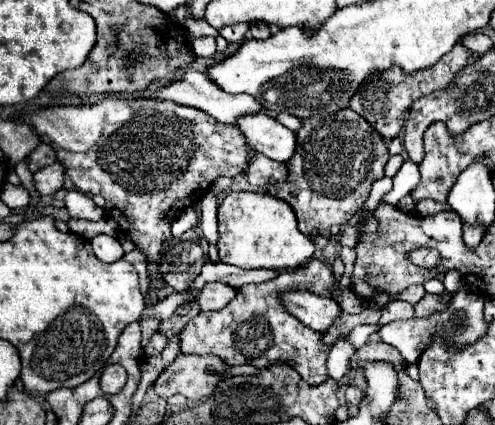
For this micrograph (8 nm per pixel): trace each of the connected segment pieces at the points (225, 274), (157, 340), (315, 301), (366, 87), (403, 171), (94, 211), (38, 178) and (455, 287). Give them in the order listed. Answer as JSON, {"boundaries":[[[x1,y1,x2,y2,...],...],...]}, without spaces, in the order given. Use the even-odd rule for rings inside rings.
{"boundaries":[[[206,262,200,270,200,274,194,278,192,286,190,286,190,300,184,302,180,308,176,308,176,314,178,316,184,316,188,314,188,306,192,306,192,302,196,300,196,296,202,292,204,284,210,284,210,282,224,282,232,288,242,288,244,284,250,284,250,282,266,282,266,280,272,280,276,278,278,272,276,270,242,270,242,268,236,268,236,266,230,266,230,264,224,264,224,262,218,262,218,264,212,264,212,262]],[[156,330,156,334,152,334,148,346,146,346,146,356,158,356,168,344,168,336,162,332,162,330]],[[308,290,280,292,280,302,294,318,316,332,326,332,340,316,340,306,334,298,322,298]],[[456,44,456,48,452,48,452,52,442,56,432,68,428,68,424,72,414,72,412,76,400,72,400,68,390,68,388,72,376,72,376,76,368,76,368,80,364,80,364,84,360,84,360,92,356,92,356,96,352,96,350,108,354,112,358,112,360,116,364,116,384,138,394,138,400,134,400,130,404,126,404,116,410,110,412,102,418,100,420,96,432,94,434,90,448,86,452,82,452,78,456,76,456,72,460,72,466,66,468,56,470,56,470,52,462,44]],[[406,160,402,164,402,168,398,170,398,174,392,178,394,180,394,188,382,196,382,202,396,206,398,200,406,194,410,194,410,190,420,182,420,174,418,174,418,166,410,160]],[[68,192,66,194,66,208,72,218,84,218,84,220,100,220,104,216,104,210,94,204,94,200,82,192]],[[58,162,52,166,46,166,34,174,34,186,40,196,54,194,56,190,62,188,62,182,64,182,64,168]],[[451,270,445,274,443,283,446,291,455,294,464,287,464,279,462,274,457,270]]]}

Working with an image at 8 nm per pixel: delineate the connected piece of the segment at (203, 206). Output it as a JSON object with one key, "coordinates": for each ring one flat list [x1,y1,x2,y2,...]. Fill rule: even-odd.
{"coordinates":[[208,192,200,200,200,210,202,210,202,232,208,242,216,244,218,242,218,226,216,226,216,212,218,212,218,198,216,194]]}

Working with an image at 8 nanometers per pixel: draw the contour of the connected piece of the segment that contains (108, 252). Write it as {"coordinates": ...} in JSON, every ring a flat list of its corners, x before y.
{"coordinates":[[100,234,100,236,92,238,90,244,92,244,92,250,94,250,96,258,102,260,102,262,116,262,124,256,124,250,122,250,118,238,114,238,114,236]]}

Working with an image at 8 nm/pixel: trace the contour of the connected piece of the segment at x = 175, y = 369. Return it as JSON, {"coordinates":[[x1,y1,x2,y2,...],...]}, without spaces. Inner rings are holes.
{"coordinates":[[180,354,156,378,154,390,160,398,182,394,188,400,200,402,200,400,206,400,214,392,226,368,228,366,216,356]]}

